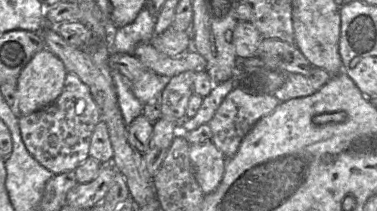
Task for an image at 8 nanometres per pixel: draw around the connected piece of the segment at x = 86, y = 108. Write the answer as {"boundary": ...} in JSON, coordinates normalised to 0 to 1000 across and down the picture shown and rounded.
{"boundary":[[[183,341],[175,351],[167,431],[149,479],[90,536],[48,550],[69,706],[143,829],[196,810],[236,744],[241,645],[255,588],[268,569],[263,512],[236,412]]]}

